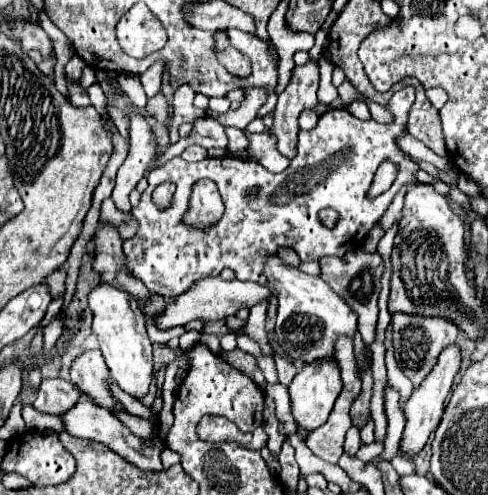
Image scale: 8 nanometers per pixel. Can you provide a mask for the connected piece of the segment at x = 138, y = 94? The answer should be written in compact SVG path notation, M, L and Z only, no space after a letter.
M121 73L117 77L119 81L119 87L123 89L123 93L129 97L129 101L137 107L137 109L145 109L147 105L147 95L143 91L143 85L139 81L137 75L129 75L129 73Z

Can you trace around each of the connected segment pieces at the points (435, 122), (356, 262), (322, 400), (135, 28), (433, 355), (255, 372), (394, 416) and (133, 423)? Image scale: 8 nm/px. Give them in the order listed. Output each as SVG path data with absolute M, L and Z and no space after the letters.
M407 81L409 85L415 87L415 104L414 119L410 122L409 133L423 141L429 149L433 149L437 155L447 155L445 149L445 139L443 139L443 131L441 131L441 117L439 111L427 101L425 97L425 89L419 81Z
M349 251L343 257L321 257L319 259L321 265L321 277L323 281L335 291L339 293L347 305L351 305L351 309L357 315L357 323L359 323L359 333L363 337L363 341L367 345L371 345L373 337L375 337L375 325L377 325L377 297L381 291L381 273L383 273L383 261L381 257L369 255L365 251Z
M325 357L325 359L313 361L313 363L305 363L303 369L295 375L295 379L289 385L291 411L293 411L297 425L307 429L307 431L321 427L327 421L339 393L341 393L341 369L339 369L339 363L333 357Z
M140 2L119 19L117 39L121 49L131 57L145 57L164 47L167 33L146 4Z
M421 315L397 317L397 327L393 327L393 351L399 369L405 373L407 379L411 379L413 387L419 387L419 383L429 375L429 371L437 363L439 351L455 343L457 335L459 335L459 327L447 317L421 317Z
M236 348L233 351L225 351L221 357L239 371L243 371L245 375L249 375L255 383L263 383L263 371L257 367L257 359L253 355Z
M391 385L385 387L385 413L387 413L389 425L387 425L387 437L385 437L385 451L381 453L381 457L389 461L397 453L399 441L405 429L405 417L401 411L399 393Z
M112 410L112 413L127 426L132 433L141 439L151 439L154 433L153 424L141 417L132 415L127 411Z

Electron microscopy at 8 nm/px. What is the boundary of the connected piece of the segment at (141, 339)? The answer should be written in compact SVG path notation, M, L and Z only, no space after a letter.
M99 283L89 293L89 307L93 311L91 329L99 337L101 353L111 371L111 377L131 397L137 397L137 399L143 397L149 391L153 361L151 361L151 341L145 329L145 315L137 299L131 293L121 291L113 285Z

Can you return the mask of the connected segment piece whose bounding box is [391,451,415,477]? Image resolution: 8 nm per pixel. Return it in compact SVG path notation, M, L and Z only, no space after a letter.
M401 451L391 459L391 465L395 467L395 471L397 471L401 477L405 475L405 471L415 471L415 463L413 463L413 459L407 457L407 455L401 453Z

